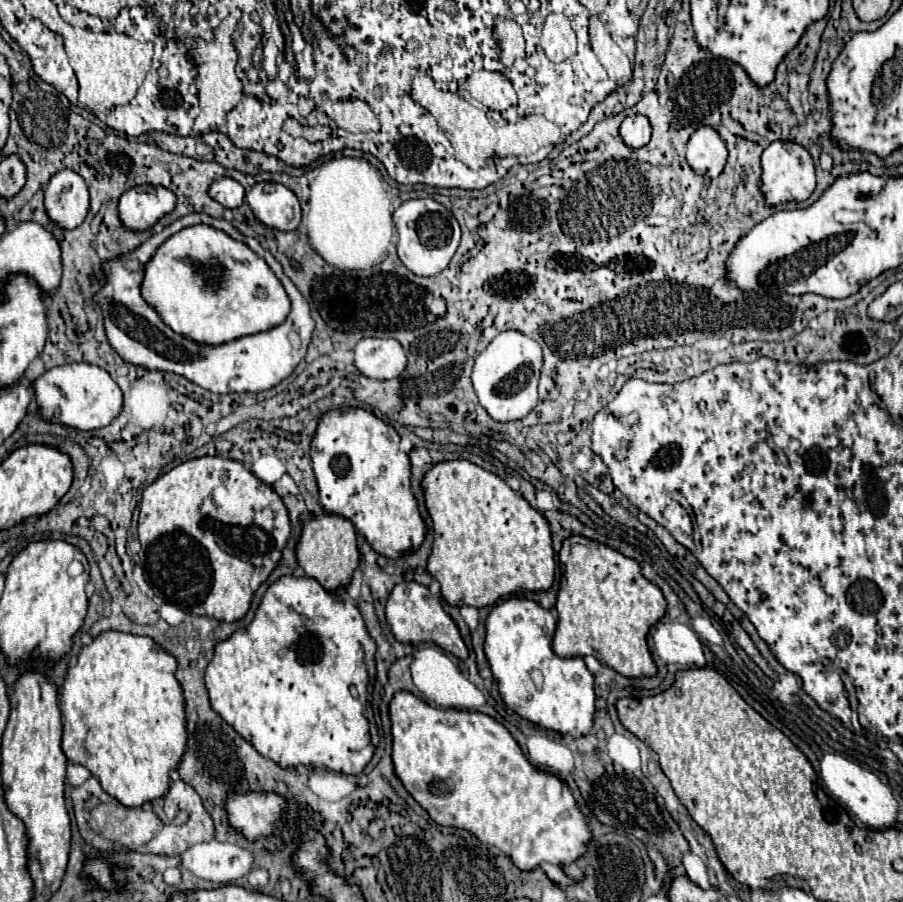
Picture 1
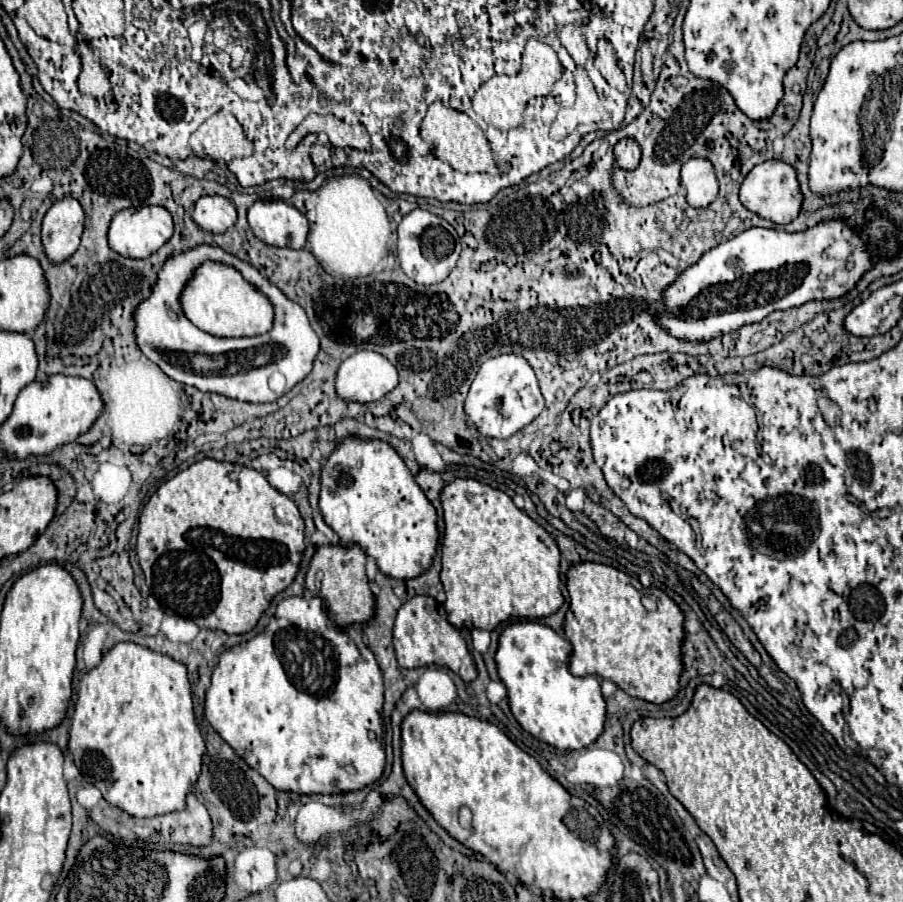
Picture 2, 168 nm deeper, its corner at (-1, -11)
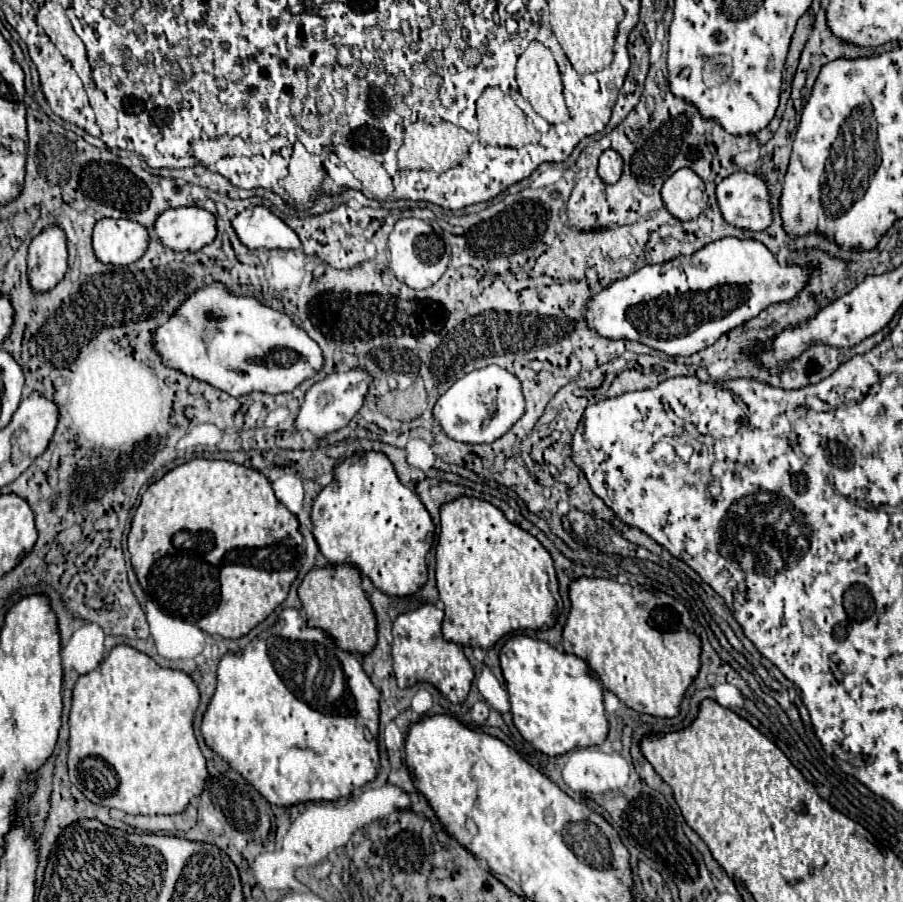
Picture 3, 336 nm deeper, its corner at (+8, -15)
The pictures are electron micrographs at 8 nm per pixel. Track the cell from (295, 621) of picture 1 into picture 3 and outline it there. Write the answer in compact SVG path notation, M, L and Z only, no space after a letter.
M284 608L280 612L276 624L270 630L266 630L262 634L262 638L254 638L252 642L248 642L248 646L240 654L228 652L228 654L222 656L222 660L218 664L216 692L214 692L206 712L204 712L200 730L202 730L202 736L208 744L208 748L212 748L222 760L226 760L232 770L242 774L270 804L292 806L292 804L298 804L298 802L336 800L340 796L348 798L354 790L358 790L364 784L372 782L378 774L378 766L380 766L380 762L378 762L378 744L376 744L376 736L378 736L378 698L380 698L380 692L374 688L374 684L370 682L370 678L362 670L362 664L358 662L356 654L340 650L334 644L334 640L330 636L326 636L320 628L310 628L296 608Z

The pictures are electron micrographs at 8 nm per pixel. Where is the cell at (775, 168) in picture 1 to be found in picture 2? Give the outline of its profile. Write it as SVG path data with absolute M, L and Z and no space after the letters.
M767 160L763 164L753 166L739 186L739 200L749 212L771 220L773 224L789 224L797 218L801 210L801 192L793 166L779 160Z

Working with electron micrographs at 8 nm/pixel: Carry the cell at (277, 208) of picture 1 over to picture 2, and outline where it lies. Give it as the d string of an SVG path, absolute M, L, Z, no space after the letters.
M257 200L249 208L249 226L261 242L279 248L303 248L309 232L307 218L283 200Z

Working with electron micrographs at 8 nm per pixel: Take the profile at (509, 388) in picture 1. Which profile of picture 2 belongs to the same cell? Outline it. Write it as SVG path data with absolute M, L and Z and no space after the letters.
M503 354L489 358L477 372L467 398L465 398L465 416L467 424L475 426L481 436L487 438L509 438L535 420L543 410L543 396L533 368L523 360L523 356Z

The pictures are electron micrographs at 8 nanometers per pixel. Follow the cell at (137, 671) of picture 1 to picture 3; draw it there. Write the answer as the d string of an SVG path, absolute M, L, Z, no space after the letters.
M128 644L114 646L100 666L78 678L70 708L68 772L70 782L94 804L116 808L126 814L178 814L190 798L200 796L208 770L192 730L192 718L200 694L196 684L182 670L160 668L152 658Z

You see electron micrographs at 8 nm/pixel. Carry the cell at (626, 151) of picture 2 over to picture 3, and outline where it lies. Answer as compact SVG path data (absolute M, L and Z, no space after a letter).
M606 150L600 156L600 164L598 164L598 174L606 184L614 184L618 182L618 178L622 176L622 156L616 150Z

